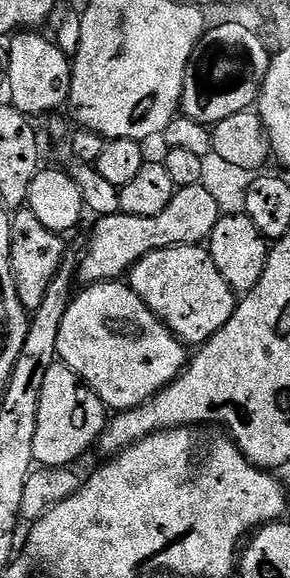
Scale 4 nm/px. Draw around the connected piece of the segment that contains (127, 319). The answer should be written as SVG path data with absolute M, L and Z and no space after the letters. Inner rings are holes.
M103 281L99 285L82 288L74 296L73 302L67 307L67 315L63 315L63 323L59 327L59 343L57 344L58 358L60 358L66 367L75 370L78 377L89 386L89 389L95 391L97 398L113 411L134 409L135 407L144 405L146 401L152 399L162 389L167 388L180 373L185 372L187 368L187 353L185 357L185 352L187 352L186 346L141 302L139 295L135 295L135 291L130 289L128 284L118 283L117 281Z

